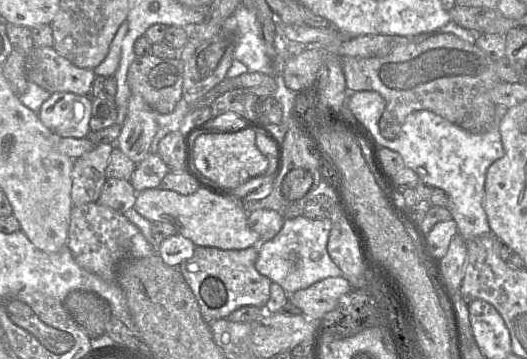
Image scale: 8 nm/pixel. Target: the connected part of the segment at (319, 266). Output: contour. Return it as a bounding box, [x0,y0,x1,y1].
[256,215,343,294]

